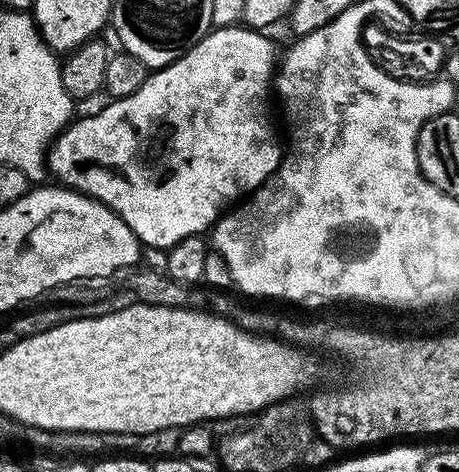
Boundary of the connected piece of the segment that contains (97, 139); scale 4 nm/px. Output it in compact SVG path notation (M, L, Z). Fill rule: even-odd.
M246 25L216 26L200 43L190 47L180 59L173 61L168 67L152 70L141 89L129 93L123 99L111 99L108 107L101 108L96 115L87 115L84 119L76 118L68 123L47 152L47 167L50 174L52 171L62 186L96 199L98 203L105 204L113 213L120 215L143 247L168 249L186 238L210 232L228 208L250 196L251 192L256 191L279 168L281 139L279 143L278 137L275 136L275 127L271 124L271 107L267 104L267 98L272 98L273 95L277 51L275 55L275 47L267 35L270 34Z

